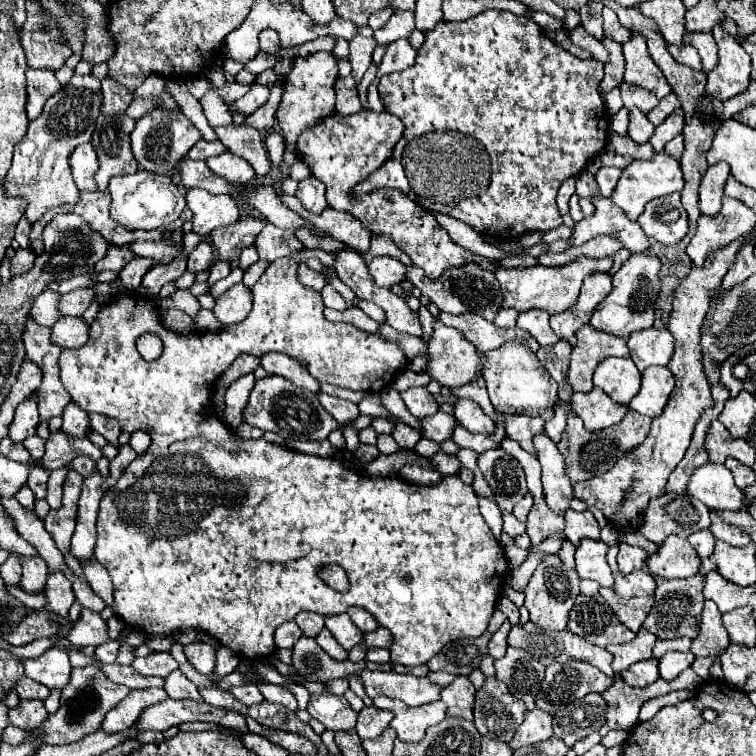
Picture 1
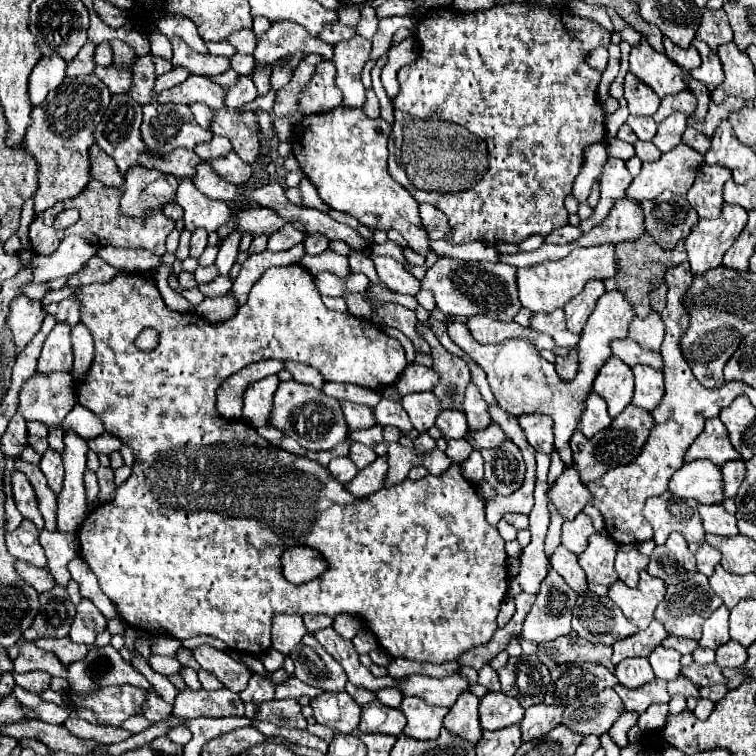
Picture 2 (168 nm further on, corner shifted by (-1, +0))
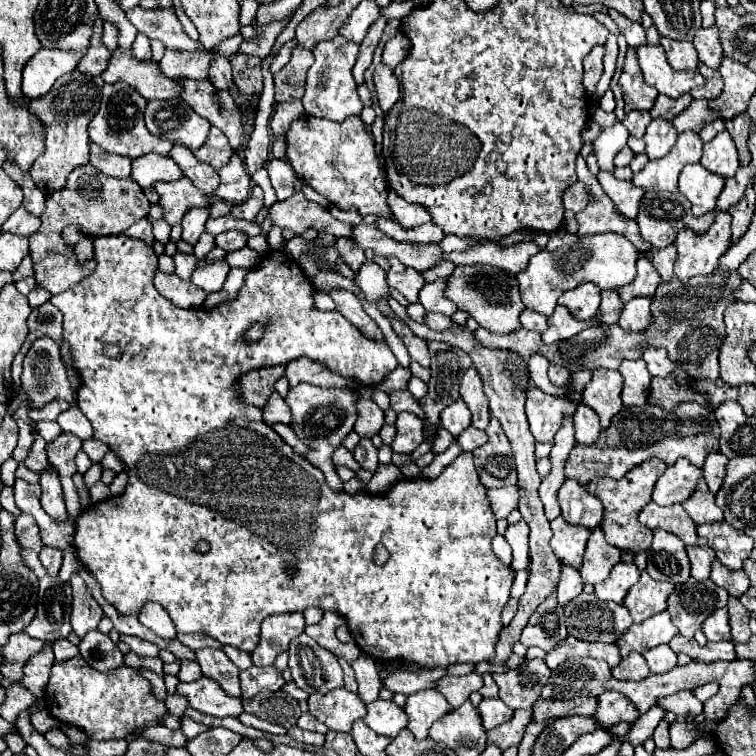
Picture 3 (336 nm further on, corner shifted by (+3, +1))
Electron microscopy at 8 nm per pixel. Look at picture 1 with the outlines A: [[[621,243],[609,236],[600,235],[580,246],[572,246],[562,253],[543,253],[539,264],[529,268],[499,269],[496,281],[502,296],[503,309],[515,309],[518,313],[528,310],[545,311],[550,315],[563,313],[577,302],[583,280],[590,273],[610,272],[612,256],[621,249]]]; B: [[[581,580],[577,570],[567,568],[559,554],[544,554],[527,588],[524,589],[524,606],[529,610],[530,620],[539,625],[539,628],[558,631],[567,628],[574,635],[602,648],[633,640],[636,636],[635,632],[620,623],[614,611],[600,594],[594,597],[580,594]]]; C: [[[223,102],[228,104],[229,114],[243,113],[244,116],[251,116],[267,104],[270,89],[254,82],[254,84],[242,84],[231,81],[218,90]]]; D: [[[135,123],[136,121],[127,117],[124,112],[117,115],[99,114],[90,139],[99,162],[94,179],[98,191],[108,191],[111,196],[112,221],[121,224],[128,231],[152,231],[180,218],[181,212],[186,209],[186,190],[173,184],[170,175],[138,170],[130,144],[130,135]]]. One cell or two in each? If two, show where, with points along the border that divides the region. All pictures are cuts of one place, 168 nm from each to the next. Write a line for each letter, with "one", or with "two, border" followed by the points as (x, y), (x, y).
A: two, border (611, 257), (595, 258), (582, 256), (561, 265), (547, 266), (539, 264)
B: two, border (580, 594), (574, 599), (568, 611), (566, 627)
C: two, border (253, 84), (239, 98), (227, 103)
D: two, border (137, 170), (129, 174), (114, 176), (108, 182), (107, 190)

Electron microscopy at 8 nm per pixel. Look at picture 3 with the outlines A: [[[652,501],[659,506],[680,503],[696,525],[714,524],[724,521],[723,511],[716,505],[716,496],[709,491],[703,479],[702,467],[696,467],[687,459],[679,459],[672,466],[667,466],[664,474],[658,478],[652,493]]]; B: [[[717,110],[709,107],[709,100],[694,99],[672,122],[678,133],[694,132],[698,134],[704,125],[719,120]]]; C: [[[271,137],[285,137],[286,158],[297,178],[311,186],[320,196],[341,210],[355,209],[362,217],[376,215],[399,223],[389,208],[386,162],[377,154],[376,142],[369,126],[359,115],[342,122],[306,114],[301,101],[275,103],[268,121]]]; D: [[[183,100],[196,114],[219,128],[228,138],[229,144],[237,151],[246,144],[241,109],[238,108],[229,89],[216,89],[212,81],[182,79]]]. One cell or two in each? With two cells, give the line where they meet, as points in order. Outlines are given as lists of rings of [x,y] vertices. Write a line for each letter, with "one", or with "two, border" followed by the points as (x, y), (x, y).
A: two, border (703, 479), (696, 483), (695, 490), (681, 503)
B: one
C: two, border (304, 113), (289, 125), (285, 136)
D: one

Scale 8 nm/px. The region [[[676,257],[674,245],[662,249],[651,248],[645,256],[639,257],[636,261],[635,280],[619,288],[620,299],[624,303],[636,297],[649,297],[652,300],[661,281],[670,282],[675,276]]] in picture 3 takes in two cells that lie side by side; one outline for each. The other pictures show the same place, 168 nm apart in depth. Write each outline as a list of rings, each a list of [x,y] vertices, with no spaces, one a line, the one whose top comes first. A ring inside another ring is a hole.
[[[674,245],[662,249],[651,248],[650,251],[645,253],[645,257],[656,267],[656,271],[660,273],[661,281],[670,282],[672,277],[675,276],[674,265],[677,250]]]
[[[645,256],[639,257],[636,261],[636,277],[632,283],[619,288],[620,299],[628,303],[636,297],[649,297],[653,299],[657,286],[661,284],[660,273],[656,267]]]

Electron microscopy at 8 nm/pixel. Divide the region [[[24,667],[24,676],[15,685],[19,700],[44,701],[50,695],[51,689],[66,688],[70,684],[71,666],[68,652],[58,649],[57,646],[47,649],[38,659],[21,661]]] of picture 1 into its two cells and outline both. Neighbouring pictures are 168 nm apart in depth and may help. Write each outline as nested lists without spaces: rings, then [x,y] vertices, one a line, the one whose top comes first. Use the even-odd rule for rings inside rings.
[[[57,646],[47,649],[38,659],[21,661],[24,667],[24,676],[45,685],[48,689],[66,688],[70,684],[71,666],[68,652],[58,649]]]
[[[23,676],[19,679],[14,691],[17,692],[19,700],[36,699],[44,701],[46,697],[50,695],[50,689],[48,689],[48,687],[31,680],[31,678],[27,676]]]

